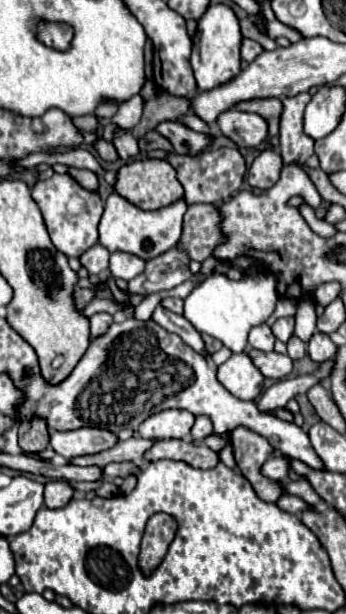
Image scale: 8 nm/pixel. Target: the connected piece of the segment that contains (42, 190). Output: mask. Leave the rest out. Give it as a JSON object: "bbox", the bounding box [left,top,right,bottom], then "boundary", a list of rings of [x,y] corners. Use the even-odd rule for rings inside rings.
{"bbox":[32,173,104,257],"boundary":[[[54,173],[50,179],[38,181],[32,187],[32,199],[42,211],[42,217],[48,227],[54,247],[62,251],[66,257],[80,257],[88,247],[92,247],[98,241],[98,223],[104,210],[104,202],[98,193],[84,189],[68,173],[66,175]],[[82,203],[84,207],[75,207],[79,204],[82,206]]]}

